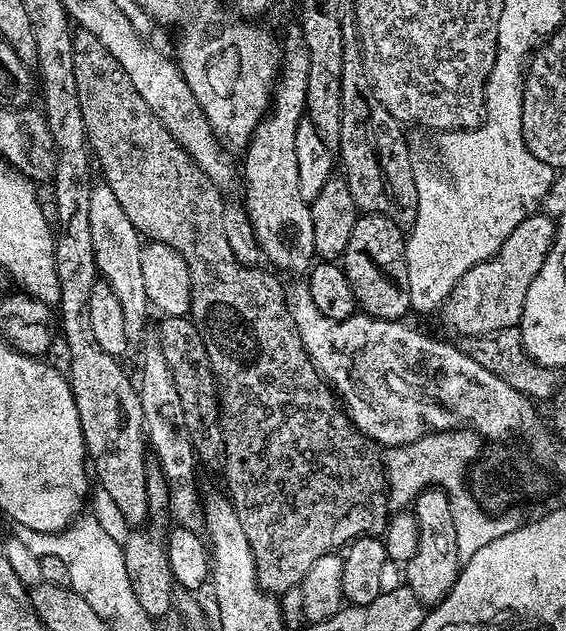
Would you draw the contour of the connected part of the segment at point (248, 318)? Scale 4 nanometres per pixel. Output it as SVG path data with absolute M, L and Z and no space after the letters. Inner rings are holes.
M82 29L76 30L71 36L71 44L73 44L73 73L77 81L77 97L81 105L81 117L85 123L90 154L93 157L95 155L99 161L100 169L103 170L102 182L107 183L109 189L113 189L117 201L121 201L121 209L125 209L125 217L129 217L129 221L133 221L133 225L140 236L147 241L169 245L177 253L181 253L181 257L189 269L189 277L191 278L189 318L194 323L197 333L201 333L205 353L209 357L209 365L215 374L215 384L219 386L219 410L223 425L221 466L223 466L223 475L227 478L225 491L231 504L235 506L235 512L241 521L241 529L245 529L245 537L249 537L249 549L253 553L257 581L265 591L270 591L276 597L282 596L282 591L287 591L290 587L298 588L300 586L305 573L313 565L313 561L317 561L317 557L332 554L336 549L350 543L354 537L362 533L372 532L375 529L373 527L377 523L381 503L383 507L387 499L382 448L380 444L363 434L351 422L351 416L337 402L334 390L328 386L317 368L312 365L311 358L304 351L301 337L291 319L291 309L287 305L285 287L282 287L270 275L270 273L272 274L270 270L267 270L268 272L262 271L262 266L248 266L248 264L237 261L237 257L233 257L233 249L229 249L229 240L225 237L222 220L225 206L224 192L191 160L189 153L185 153L185 149L181 149L181 145L165 129L165 125L161 125L161 121L153 113L153 109L149 109L149 105L145 105L145 101L141 101L141 93L137 93L137 89L133 89L133 81L129 81L129 73L125 73L125 69L121 69L121 65L117 65L117 57L113 57L113 53L109 53L109 49L105 49L105 45L101 45L101 41L97 41L97 37L93 37L93 33Z

